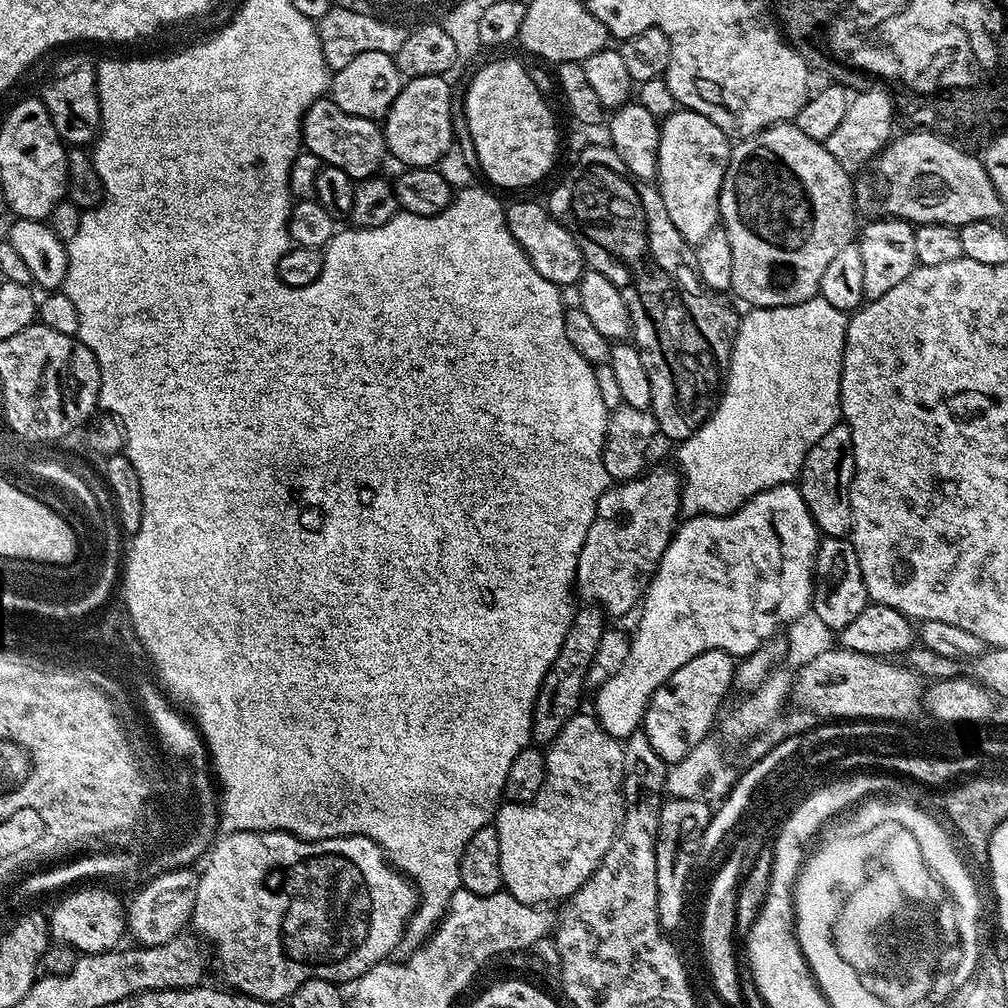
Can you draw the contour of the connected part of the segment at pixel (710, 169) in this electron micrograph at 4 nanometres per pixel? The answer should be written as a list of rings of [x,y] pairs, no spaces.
[[[687,110],[675,111],[663,117],[660,125],[655,183],[670,222],[687,244],[695,246],[721,223],[720,191],[733,145],[710,118]]]

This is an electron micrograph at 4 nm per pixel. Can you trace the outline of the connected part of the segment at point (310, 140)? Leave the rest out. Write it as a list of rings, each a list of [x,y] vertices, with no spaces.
[[[330,98],[318,99],[308,107],[300,135],[307,151],[315,154],[325,165],[346,170],[346,174],[356,182],[377,175],[381,171],[380,163],[386,160],[381,125],[374,120],[346,114],[346,110],[338,110],[338,106]]]

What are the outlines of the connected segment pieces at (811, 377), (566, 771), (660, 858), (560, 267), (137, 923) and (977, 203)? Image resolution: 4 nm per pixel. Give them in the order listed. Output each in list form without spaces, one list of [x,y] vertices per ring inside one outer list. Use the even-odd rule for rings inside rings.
[[[817,294],[806,302],[798,302],[794,306],[782,306],[781,308],[753,308],[747,309],[748,313],[739,317],[736,326],[736,337],[732,343],[732,361],[728,364],[728,374],[724,381],[724,390],[717,403],[716,411],[708,417],[700,429],[690,438],[679,441],[675,445],[675,467],[682,477],[680,490],[680,510],[685,517],[699,516],[729,516],[736,512],[745,502],[757,496],[759,492],[765,492],[767,488],[773,488],[779,484],[793,483],[799,477],[800,468],[804,465],[806,454],[826,430],[830,430],[835,424],[841,423],[840,415],[840,379],[842,378],[842,362],[844,361],[844,339],[848,329],[848,316],[838,306],[830,306],[824,297]]]
[[[584,715],[571,716],[566,722],[566,726],[562,726],[562,730],[556,735],[555,740],[547,745],[544,758],[546,762],[546,778],[544,779],[542,790],[538,790],[536,797],[526,804],[504,802],[496,810],[494,827],[498,834],[498,854],[502,858],[502,888],[503,891],[508,892],[514,898],[518,898],[518,902],[523,904],[548,906],[551,905],[551,900],[560,902],[574,895],[587,880],[592,878],[594,870],[598,870],[602,858],[606,858],[606,850],[610,850],[610,846],[615,841],[620,829],[620,823],[624,820],[624,745],[621,741],[615,740],[614,737],[602,730],[602,726],[596,720],[595,715]]]
[[[671,797],[660,806],[660,835],[656,838],[656,873],[658,874],[658,918],[660,925],[672,930],[684,916],[684,895],[688,892],[688,879],[697,867],[696,856],[703,831],[712,818],[713,809],[706,801],[694,798]]]
[[[516,200],[511,205],[507,205],[504,217],[508,223],[510,234],[522,246],[526,258],[550,282],[561,286],[575,286],[580,282],[580,276],[586,270],[584,263],[584,252],[574,242],[570,230],[559,224],[543,203],[535,204],[532,200]]]
[[[191,867],[177,868],[150,878],[144,884],[146,886],[127,905],[125,925],[129,937],[132,936],[135,939],[133,941],[141,947],[160,947],[179,935],[183,931],[182,926],[184,924],[186,926],[191,921],[192,910],[196,904],[198,882],[199,873]]]
[[[909,136],[895,147],[887,143],[881,149],[876,164],[878,174],[892,183],[892,192],[884,192],[872,176],[857,179],[854,184],[854,199],[861,213],[871,208],[881,208],[888,218],[906,220],[913,226],[921,224],[951,224],[963,226],[976,220],[999,221],[1006,206],[994,190],[990,178],[981,163],[969,160],[955,148],[940,143],[930,136]]]

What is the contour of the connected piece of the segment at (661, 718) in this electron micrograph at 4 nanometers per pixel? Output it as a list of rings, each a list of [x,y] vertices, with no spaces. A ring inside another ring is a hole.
[[[710,650],[698,654],[698,658],[690,658],[686,666],[678,666],[670,678],[650,698],[648,708],[644,712],[642,731],[650,738],[650,746],[654,746],[654,754],[664,759],[671,766],[686,758],[686,754],[710,736],[712,723],[720,712],[720,703],[732,692],[733,676],[737,661],[728,652]]]

